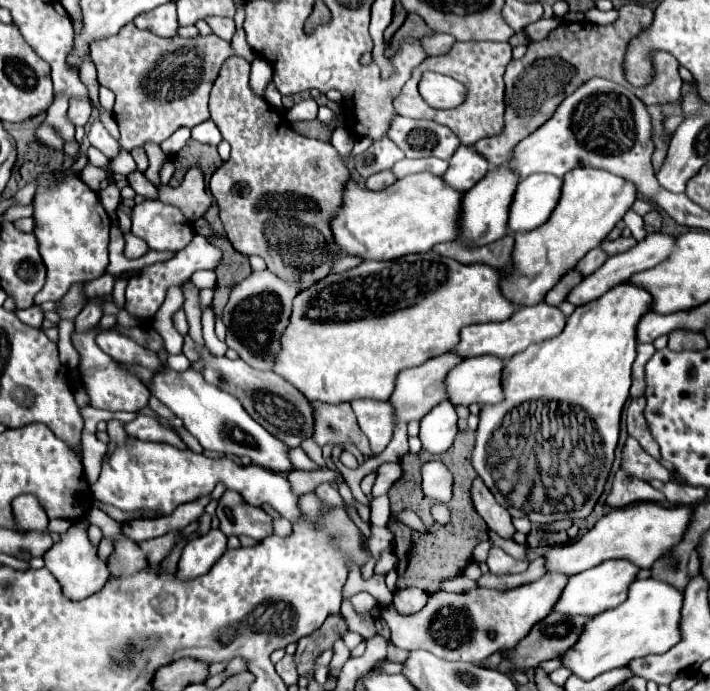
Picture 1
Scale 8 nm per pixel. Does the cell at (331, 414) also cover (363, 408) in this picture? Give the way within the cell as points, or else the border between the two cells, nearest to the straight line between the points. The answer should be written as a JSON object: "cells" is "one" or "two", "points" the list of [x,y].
{"cells":"two","points":[[351,403],[354,415],[357,419],[357,424],[360,426],[362,433],[364,433],[364,435],[366,435],[366,437],[368,438],[372,456]]}

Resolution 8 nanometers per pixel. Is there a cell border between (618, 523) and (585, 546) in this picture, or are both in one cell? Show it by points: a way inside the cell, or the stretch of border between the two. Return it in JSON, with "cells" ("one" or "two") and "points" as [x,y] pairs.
{"cells":"one","points":[[603,533]]}

